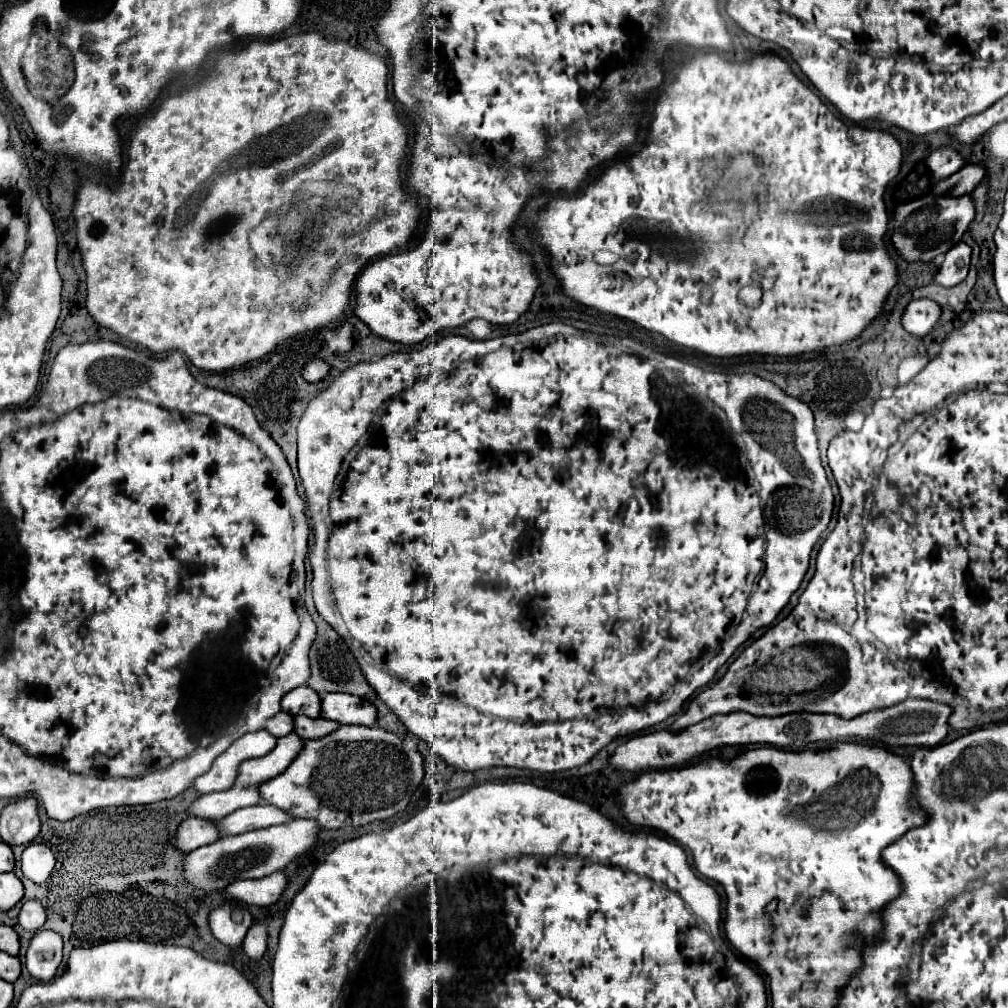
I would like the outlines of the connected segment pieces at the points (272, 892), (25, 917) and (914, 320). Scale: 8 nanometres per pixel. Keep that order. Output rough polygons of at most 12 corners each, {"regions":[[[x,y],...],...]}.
{"regions":[[[275,872],[237,880],[225,888],[227,900],[271,906],[279,900],[287,876]],[[23,902],[19,924],[37,932],[45,924],[47,914],[41,902]],[[913,300],[903,314],[903,328],[927,336],[941,318],[933,300]]]}

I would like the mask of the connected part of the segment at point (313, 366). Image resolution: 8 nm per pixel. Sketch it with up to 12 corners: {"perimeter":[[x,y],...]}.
{"perimeter":[[311,360],[303,368],[307,382],[319,382],[327,376],[325,360]]}

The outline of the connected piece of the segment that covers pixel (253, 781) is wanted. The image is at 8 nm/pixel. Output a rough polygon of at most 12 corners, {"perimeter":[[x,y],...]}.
{"perimeter":[[299,734],[277,740],[263,758],[245,760],[233,788],[203,794],[189,816],[221,820],[261,802],[259,786],[289,768]]}

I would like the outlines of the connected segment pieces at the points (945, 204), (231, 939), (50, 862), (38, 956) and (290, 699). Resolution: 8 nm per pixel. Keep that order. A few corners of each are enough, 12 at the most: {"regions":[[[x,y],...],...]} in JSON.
{"regions":[[[927,194],[895,208],[897,252],[933,260],[975,220],[971,194]],[[223,902],[209,914],[209,926],[219,942],[239,948],[251,914],[235,922],[231,902]],[[29,844],[21,870],[35,884],[47,882],[55,856],[43,844]],[[51,930],[31,938],[29,974],[49,982],[61,964],[63,940]],[[309,686],[283,696],[291,716],[321,716],[321,698]]]}

